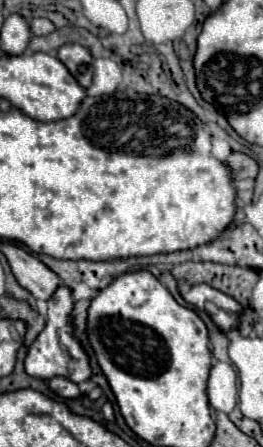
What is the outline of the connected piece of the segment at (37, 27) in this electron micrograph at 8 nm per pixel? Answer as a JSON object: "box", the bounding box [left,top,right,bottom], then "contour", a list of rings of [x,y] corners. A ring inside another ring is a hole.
{"box":[31,18,55,36],"contour":[[[35,18],[35,20],[31,22],[31,32],[37,34],[37,36],[47,36],[47,34],[51,34],[53,30],[55,30],[55,24],[53,24],[51,20],[47,20],[47,18]]]}

